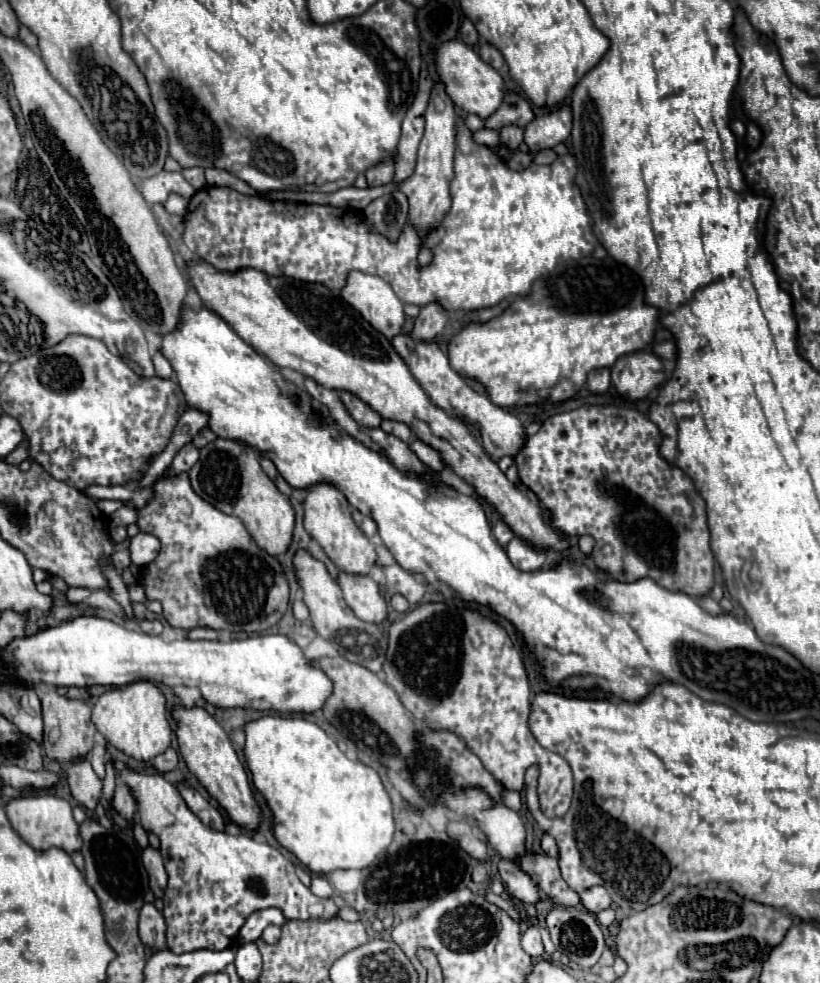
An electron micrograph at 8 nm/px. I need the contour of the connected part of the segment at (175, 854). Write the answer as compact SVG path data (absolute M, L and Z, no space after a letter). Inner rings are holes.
M115 762L119 770L119 780L131 786L137 802L139 802L139 820L147 832L153 832L161 840L161 856L165 860L165 868L169 874L169 884L163 896L163 918L167 924L167 948L175 954L185 954L201 948L209 950L225 950L237 940L237 930L245 924L245 918L263 908L279 908L289 920L331 920L337 916L339 906L335 896L319 898L315 896L295 874L295 866L275 848L271 848L263 840L255 840L249 836L229 836L225 832L211 830L205 826L185 804L185 800L177 794L177 788L167 782L161 774L139 774L127 770L125 764Z

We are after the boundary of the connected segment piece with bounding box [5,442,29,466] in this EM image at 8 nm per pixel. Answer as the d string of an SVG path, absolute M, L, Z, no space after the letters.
M25 442L25 446L19 446L17 450L13 450L13 454L9 454L7 458L5 458L5 462L7 464L21 464L23 460L27 460L29 458L29 452L27 452L27 442Z

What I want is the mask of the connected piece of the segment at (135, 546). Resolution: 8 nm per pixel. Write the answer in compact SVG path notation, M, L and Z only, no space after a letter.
M139 532L137 536L131 538L131 544L129 544L131 562L135 566L145 566L145 564L153 562L153 558L157 556L159 548L161 548L161 544L157 542L157 538L153 538L151 534Z

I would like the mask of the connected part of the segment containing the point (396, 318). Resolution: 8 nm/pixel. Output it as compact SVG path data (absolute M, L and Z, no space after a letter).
M353 272L347 278L347 286L341 290L341 298L345 298L345 302L349 302L375 330L385 334L385 338L391 340L401 334L405 322L403 302L383 278Z

